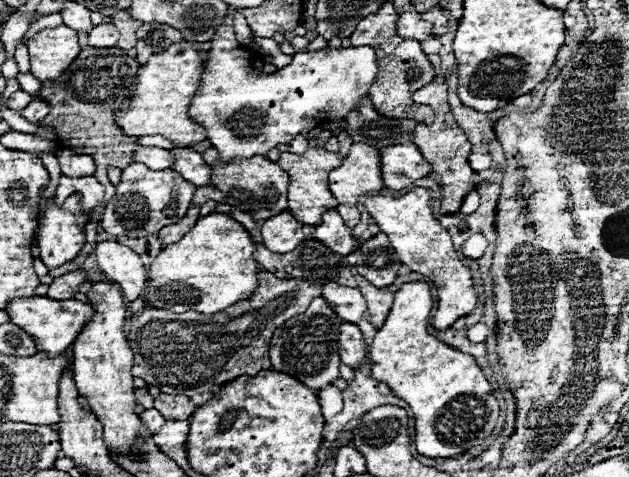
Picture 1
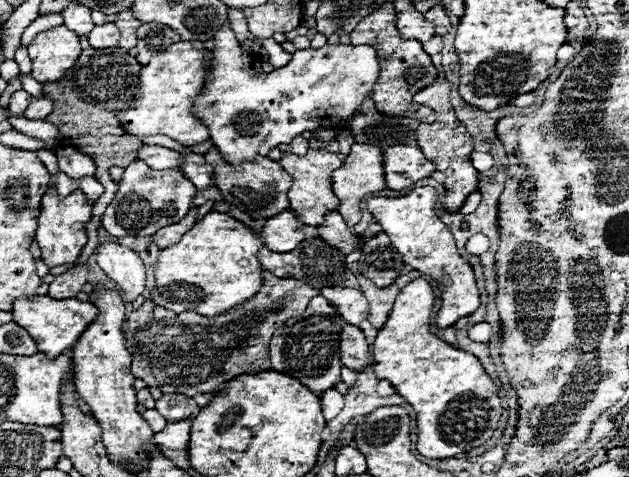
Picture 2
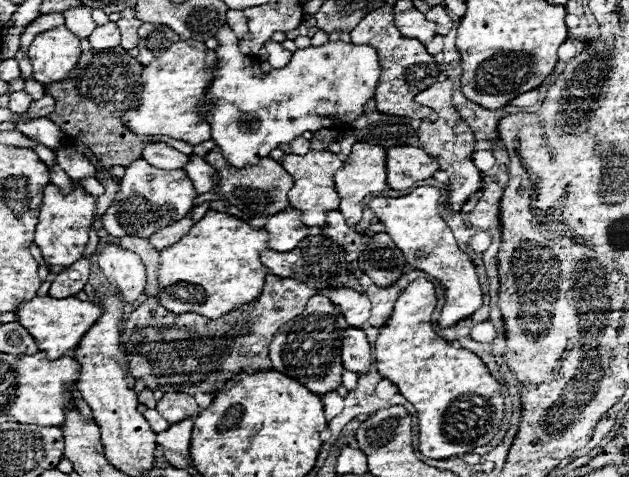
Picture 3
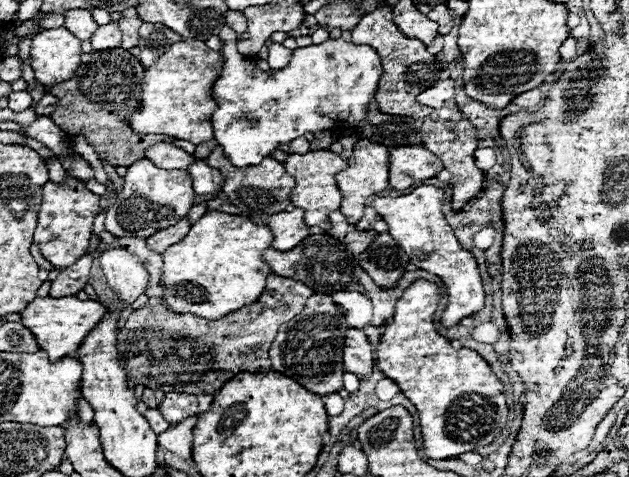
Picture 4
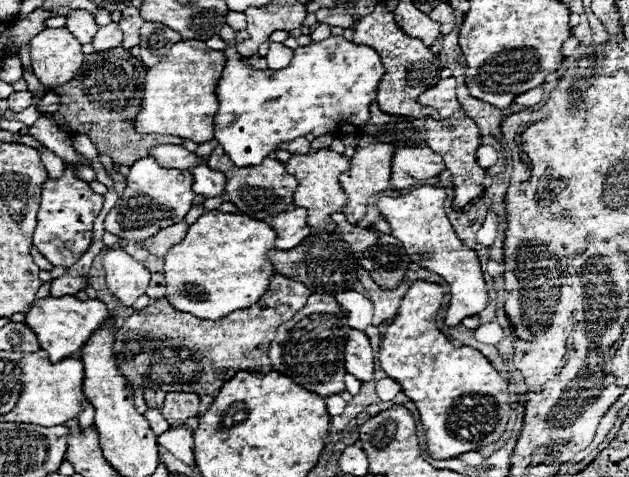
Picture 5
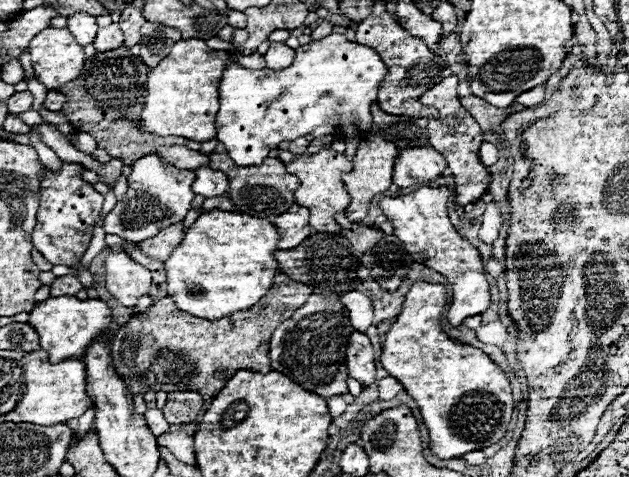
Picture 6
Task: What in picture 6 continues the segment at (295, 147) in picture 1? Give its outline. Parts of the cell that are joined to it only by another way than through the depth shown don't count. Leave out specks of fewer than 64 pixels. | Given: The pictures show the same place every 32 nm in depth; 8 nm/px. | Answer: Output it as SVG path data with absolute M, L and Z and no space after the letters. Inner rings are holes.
M296 138L296 140L290 140L290 142L282 142L278 146L278 150L288 150L292 154L304 154L308 148L308 140L306 138Z

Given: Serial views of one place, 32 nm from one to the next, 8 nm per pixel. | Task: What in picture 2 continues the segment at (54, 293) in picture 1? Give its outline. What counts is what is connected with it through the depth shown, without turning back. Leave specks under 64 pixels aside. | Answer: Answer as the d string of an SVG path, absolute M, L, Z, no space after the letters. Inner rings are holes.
M76 264L72 270L54 278L54 282L50 284L48 296L56 298L56 300L74 298L82 290L82 286L86 284L86 276L88 276L86 264Z

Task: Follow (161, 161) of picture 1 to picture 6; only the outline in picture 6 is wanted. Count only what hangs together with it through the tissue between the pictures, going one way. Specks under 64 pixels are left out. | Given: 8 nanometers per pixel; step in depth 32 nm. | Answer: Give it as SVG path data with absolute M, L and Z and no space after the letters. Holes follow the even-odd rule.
M186 146L160 148L160 150L156 150L156 154L160 154L164 160L168 160L172 166L186 168L186 170L196 170L200 166L208 166L210 164L210 156L208 154L200 154L200 152L190 150Z

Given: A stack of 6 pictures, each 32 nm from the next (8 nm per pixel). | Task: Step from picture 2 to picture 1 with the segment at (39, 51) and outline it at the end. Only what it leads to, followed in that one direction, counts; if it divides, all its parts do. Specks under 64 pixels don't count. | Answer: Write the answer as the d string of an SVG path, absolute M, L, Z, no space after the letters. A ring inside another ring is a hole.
M62 24L58 28L46 28L34 34L28 42L28 50L32 64L30 72L44 82L58 78L62 70L74 62L80 52L80 44L76 32Z

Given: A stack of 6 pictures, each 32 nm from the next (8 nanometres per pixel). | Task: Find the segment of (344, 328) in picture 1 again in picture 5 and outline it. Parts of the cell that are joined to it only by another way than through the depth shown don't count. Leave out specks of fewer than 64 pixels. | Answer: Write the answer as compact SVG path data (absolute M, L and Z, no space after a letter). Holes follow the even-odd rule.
M360 330L348 332L346 370L348 370L348 374L356 376L360 382L374 380L374 354L372 354L368 336Z

